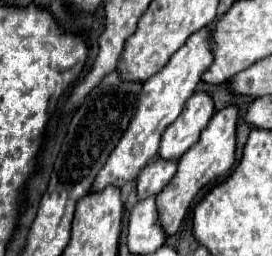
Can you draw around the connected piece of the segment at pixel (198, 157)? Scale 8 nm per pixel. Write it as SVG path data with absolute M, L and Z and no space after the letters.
M228 106L220 112L216 112L212 116L212 120L208 122L208 126L202 130L200 140L184 154L178 158L178 172L172 178L172 182L168 182L166 190L162 190L156 196L156 206L160 212L160 226L166 232L166 236L174 236L188 212L188 206L192 204L192 200L196 198L196 194L210 184L214 178L222 176L224 172L228 172L234 164L234 152L236 152L236 116L238 110L236 106Z

